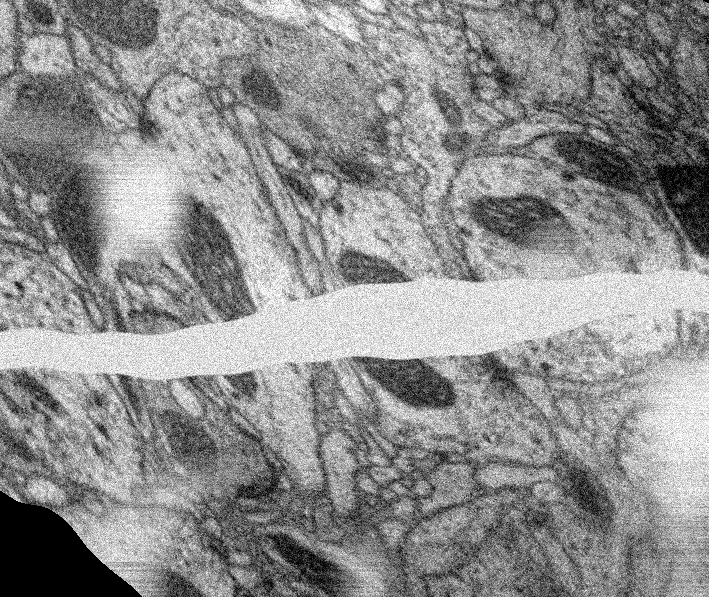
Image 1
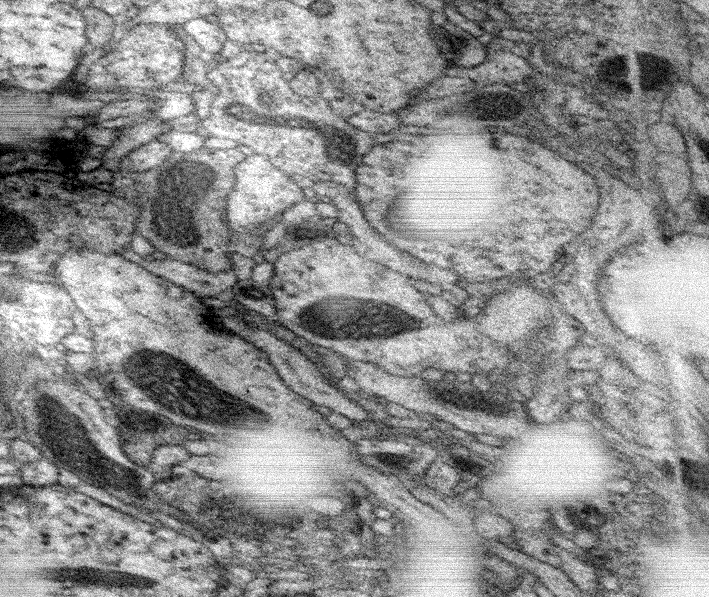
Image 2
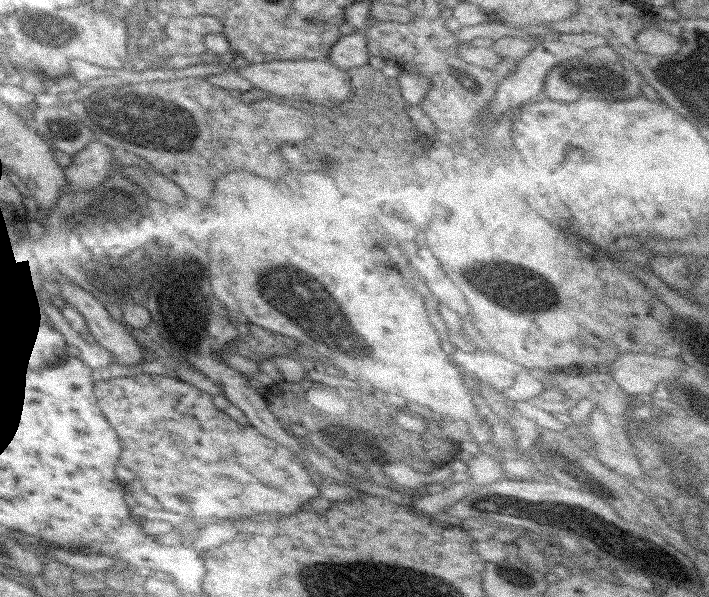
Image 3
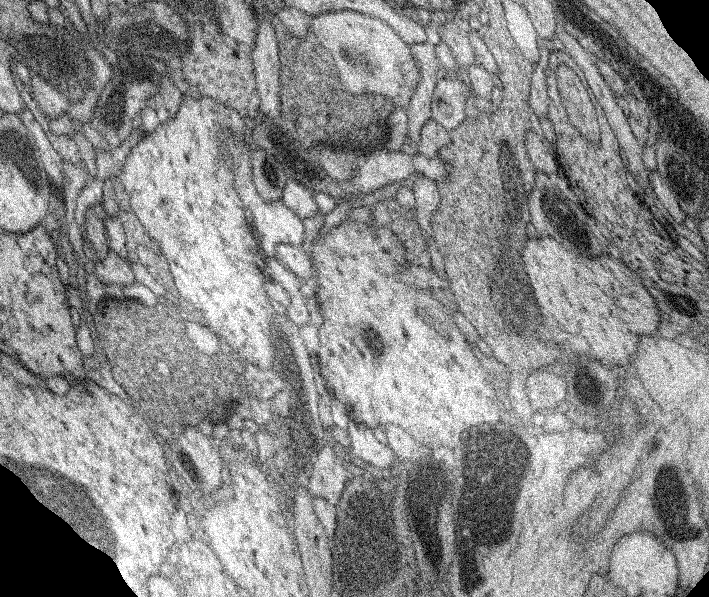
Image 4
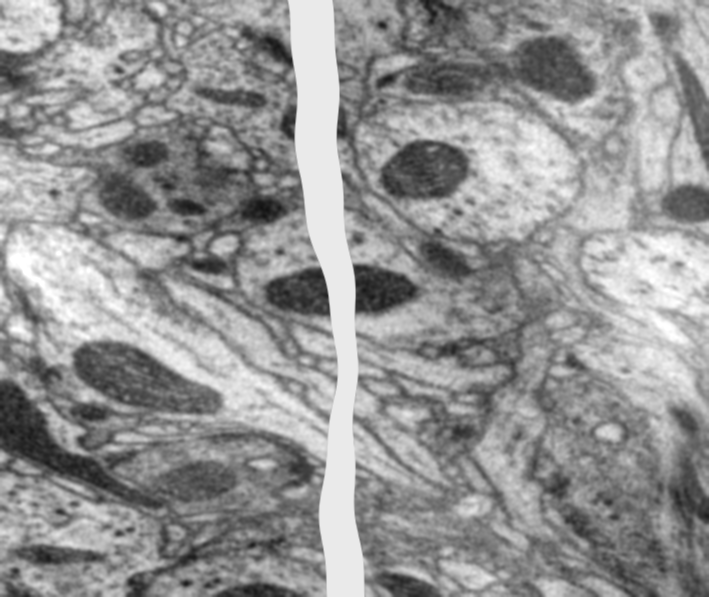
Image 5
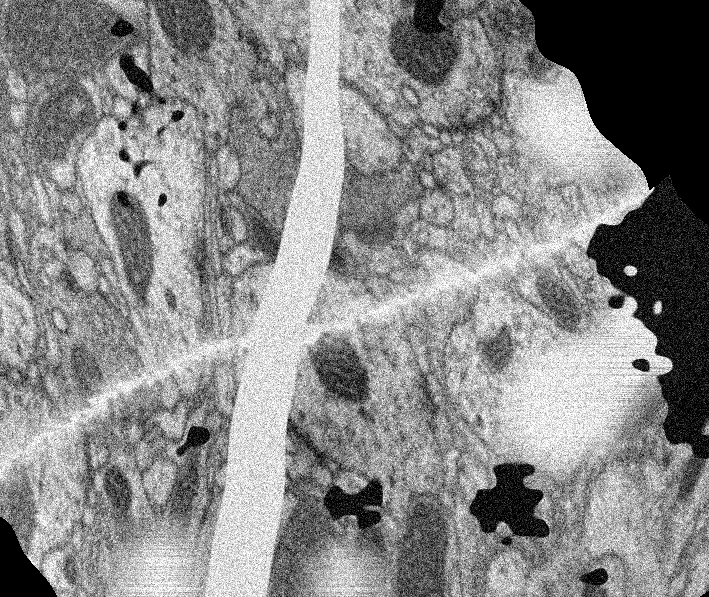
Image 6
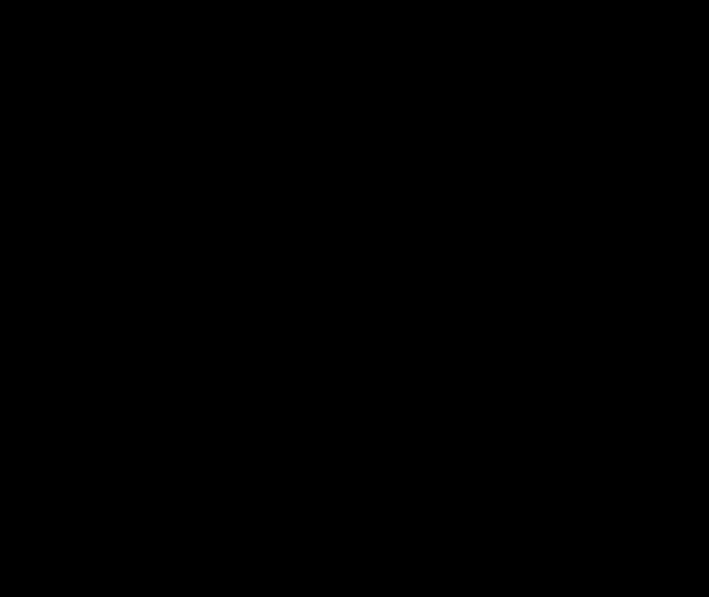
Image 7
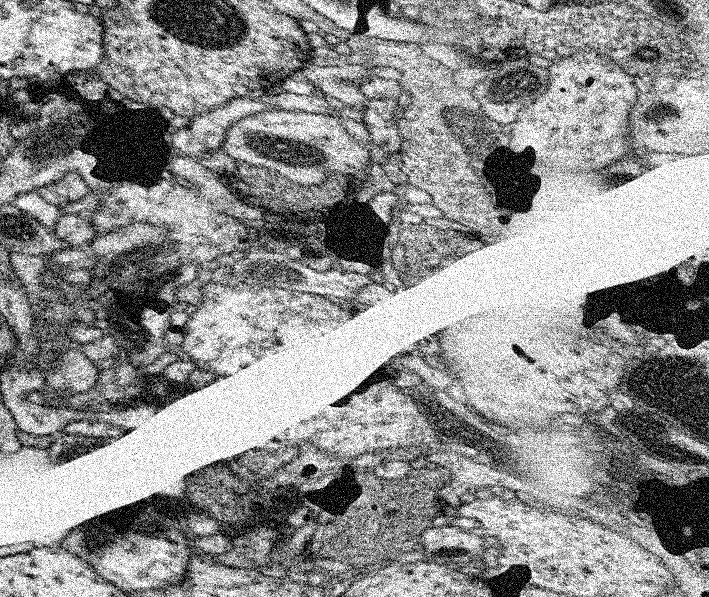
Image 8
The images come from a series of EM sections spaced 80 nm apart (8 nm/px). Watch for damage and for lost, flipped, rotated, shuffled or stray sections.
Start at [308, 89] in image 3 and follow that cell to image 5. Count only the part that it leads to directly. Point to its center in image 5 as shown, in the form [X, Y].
[107, 135]

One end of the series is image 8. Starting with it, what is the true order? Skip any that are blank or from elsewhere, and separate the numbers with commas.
8, 4, 6, 3, 1, 5, 2

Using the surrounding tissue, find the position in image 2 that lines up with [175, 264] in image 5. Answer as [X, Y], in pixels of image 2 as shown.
[223, 292]

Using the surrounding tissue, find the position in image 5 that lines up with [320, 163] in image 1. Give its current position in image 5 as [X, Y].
[213, 231]

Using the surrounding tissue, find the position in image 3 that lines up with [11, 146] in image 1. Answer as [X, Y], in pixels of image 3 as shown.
[97, 276]

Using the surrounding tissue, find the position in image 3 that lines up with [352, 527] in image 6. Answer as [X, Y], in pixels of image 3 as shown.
[658, 394]

